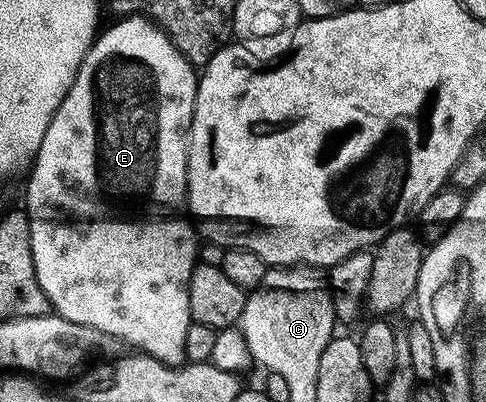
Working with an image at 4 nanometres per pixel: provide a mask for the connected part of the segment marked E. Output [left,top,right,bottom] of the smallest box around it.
[26,18,198,367]

